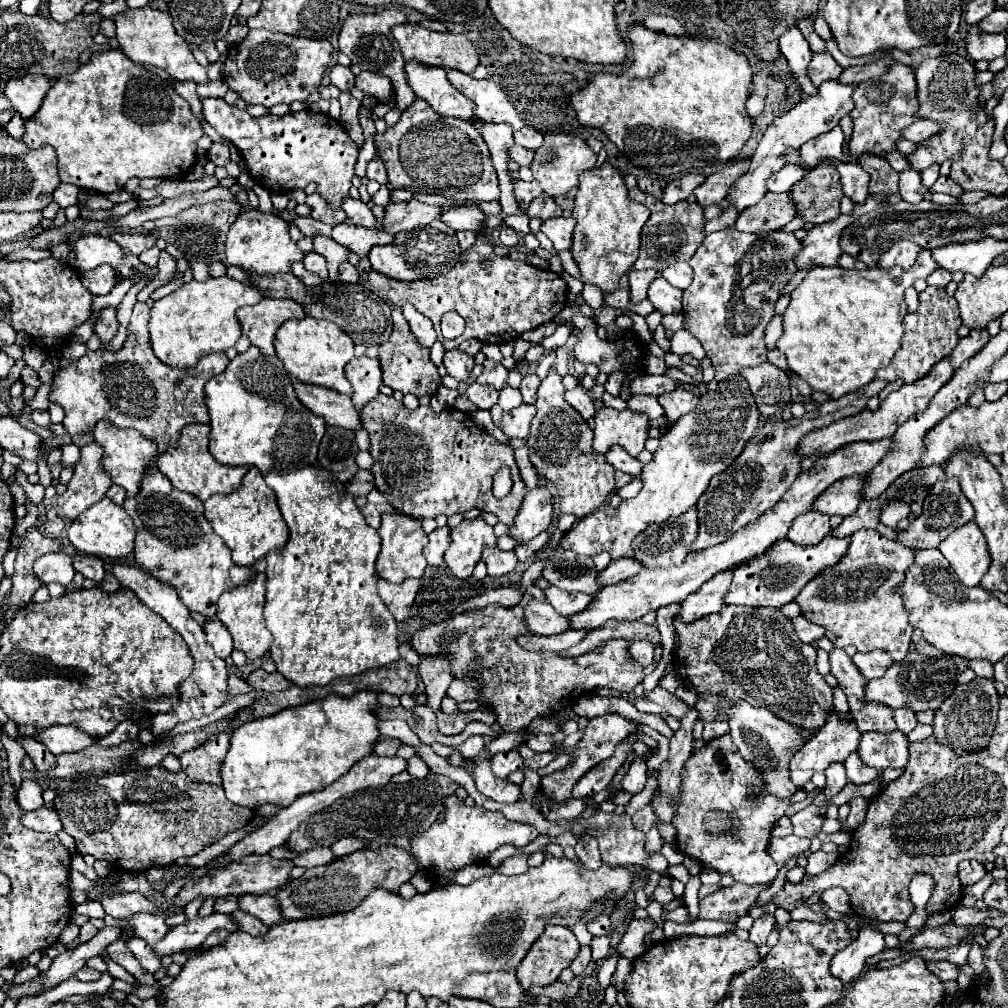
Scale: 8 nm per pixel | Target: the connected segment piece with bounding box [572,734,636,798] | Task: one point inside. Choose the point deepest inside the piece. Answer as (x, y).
(598, 778)

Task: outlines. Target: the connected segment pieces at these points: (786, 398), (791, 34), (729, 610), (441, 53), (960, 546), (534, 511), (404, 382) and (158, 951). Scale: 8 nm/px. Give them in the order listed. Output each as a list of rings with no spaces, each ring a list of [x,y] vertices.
[[[764,362],[764,364],[756,366],[756,368],[742,370],[740,376],[742,376],[746,382],[750,382],[750,384],[748,384],[748,386],[750,386],[750,392],[752,392],[752,396],[754,396],[756,406],[758,406],[758,410],[760,410],[762,416],[776,416],[782,406],[790,404],[790,380],[788,380],[788,376],[786,376],[780,368]]]
[[[790,26],[788,32],[784,32],[780,36],[780,52],[786,56],[796,82],[802,84],[802,94],[804,96],[816,94],[816,86],[810,82],[810,78],[806,74],[808,62],[812,58],[812,50],[810,50],[806,38],[800,34],[798,26]]]
[[[724,606],[720,612],[708,614],[696,622],[674,622],[674,626],[678,634],[676,674],[682,678],[682,682],[688,682],[696,688],[700,700],[696,710],[700,712],[702,722],[720,720],[720,714],[716,714],[718,698],[746,700],[752,706],[764,706],[772,710],[772,714],[796,726],[800,734],[804,734],[804,742],[808,742],[820,732],[820,728],[828,722],[828,716],[834,712],[832,688],[816,670],[816,648],[796,638],[792,622],[778,608]]]
[[[400,24],[392,28],[394,38],[400,44],[404,60],[418,60],[428,66],[442,66],[442,68],[454,68],[472,74],[474,68],[480,64],[478,62],[478,52],[474,44],[462,36],[462,34],[450,34],[450,32],[432,32],[422,28],[420,24]]]
[[[976,522],[960,526],[938,548],[964,586],[978,586],[980,578],[988,572],[990,554],[986,548],[986,538]]]
[[[536,486],[524,496],[524,502],[516,514],[516,524],[510,526],[508,536],[526,542],[544,532],[552,522],[552,494],[546,486]]]
[[[400,308],[392,310],[392,322],[394,322],[394,330],[390,334],[390,340],[386,344],[382,344],[380,352],[378,352],[384,384],[390,386],[392,390],[400,390],[402,394],[414,394],[416,398],[436,394],[436,390],[440,386],[438,368],[430,362],[428,350],[418,346],[414,334],[408,328],[408,322],[404,322],[404,316],[402,316]]]
[[[214,912],[208,918],[194,918],[194,920],[188,920],[180,926],[176,926],[176,928],[170,928],[168,934],[162,938],[162,942],[152,946],[152,950],[158,958],[172,956],[176,952],[184,952],[184,950],[200,946],[210,932],[222,930],[222,928],[228,930],[228,932],[238,930],[236,924],[228,918],[228,914]]]

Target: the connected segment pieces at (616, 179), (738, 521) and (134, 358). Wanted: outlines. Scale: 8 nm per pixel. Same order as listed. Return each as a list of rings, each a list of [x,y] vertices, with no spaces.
[[[606,162],[600,168],[586,170],[580,176],[572,216],[576,220],[576,228],[570,252],[578,264],[580,282],[594,284],[602,290],[602,294],[610,294],[638,258],[640,232],[650,216],[650,210],[644,204],[632,202],[628,198],[628,190],[620,172]]]
[[[872,380],[864,390],[858,390],[856,394],[846,394],[838,400],[828,400],[822,406],[818,406],[812,412],[806,412],[802,418],[792,418],[788,422],[768,422],[744,448],[740,458],[728,466],[722,474],[714,476],[708,490],[698,500],[698,536],[690,546],[690,552],[704,550],[708,546],[726,542],[736,530],[744,528],[746,524],[754,522],[758,516],[762,516],[768,508],[772,508],[792,486],[796,476],[800,474],[800,458],[796,454],[796,444],[802,440],[804,434],[828,426],[836,420],[842,420],[846,416],[854,416],[856,412],[866,408],[868,398],[876,396],[886,382]]]
[[[142,302],[134,306],[132,320],[128,324],[128,340],[120,352],[86,352],[82,358],[70,362],[64,368],[56,368],[52,376],[50,402],[64,408],[64,428],[68,434],[92,432],[98,420],[110,420],[118,428],[136,428],[146,438],[158,442],[160,450],[168,450],[178,442],[180,430],[186,424],[208,424],[208,408],[204,386],[210,378],[224,372],[228,356],[208,354],[192,370],[172,370],[164,366],[150,346],[148,316],[150,308]]]

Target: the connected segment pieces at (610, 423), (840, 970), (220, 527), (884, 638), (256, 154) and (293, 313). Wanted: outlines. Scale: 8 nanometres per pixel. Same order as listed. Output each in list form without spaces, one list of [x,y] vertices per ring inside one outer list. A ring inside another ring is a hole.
[[[600,408],[596,414],[596,428],[594,428],[594,450],[606,454],[606,450],[614,444],[626,448],[630,456],[638,456],[644,450],[648,440],[650,420],[646,414],[638,414],[630,408],[626,410],[612,410]]]
[[[862,926],[858,932],[858,938],[852,940],[844,950],[834,954],[830,962],[830,972],[840,982],[850,984],[862,974],[866,966],[866,958],[882,950],[884,950],[884,934],[876,928]]]
[[[256,468],[246,472],[236,492],[226,496],[210,496],[204,502],[204,516],[212,524],[214,532],[232,550],[232,560],[238,566],[252,566],[256,560],[264,558],[266,552],[282,548],[288,542],[288,526],[278,510],[276,494],[272,488],[268,488],[264,476]]]
[[[858,530],[850,538],[842,566],[832,566],[832,572],[816,574],[794,602],[802,608],[806,620],[824,626],[824,636],[836,648],[856,646],[858,652],[886,650],[894,662],[900,662],[908,654],[914,628],[908,624],[908,614],[896,586],[912,562],[912,550],[884,538],[876,530]]]
[[[202,98],[202,114],[222,138],[240,150],[250,176],[262,188],[272,192],[272,188],[306,188],[308,182],[316,182],[318,192],[334,208],[340,208],[348,196],[358,148],[346,128],[328,114],[304,108],[302,112],[288,112],[284,116],[266,114],[254,118],[246,110],[226,104],[222,98]]]
[[[264,298],[256,306],[244,306],[236,310],[236,318],[242,332],[250,338],[264,356],[274,354],[274,334],[278,326],[290,318],[304,318],[304,308],[292,300],[270,300]]]

